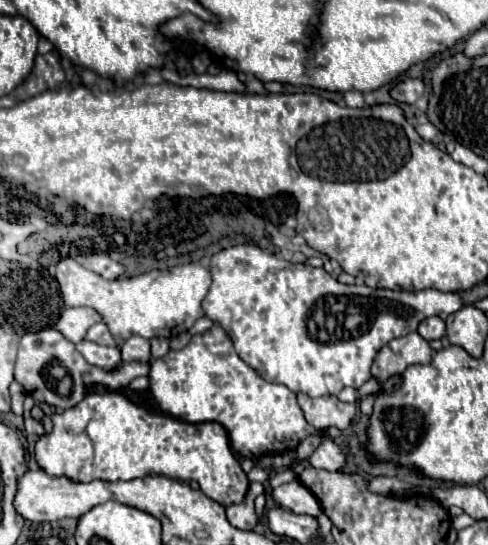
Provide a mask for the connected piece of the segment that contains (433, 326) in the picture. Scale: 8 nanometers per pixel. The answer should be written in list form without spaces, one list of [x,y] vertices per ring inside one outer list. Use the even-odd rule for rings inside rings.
[[[428,317],[428,319],[424,319],[424,323],[420,323],[418,333],[420,333],[426,341],[442,339],[444,333],[446,333],[446,329],[444,329],[444,321],[442,321],[440,317]]]

